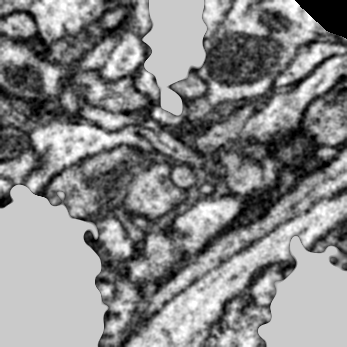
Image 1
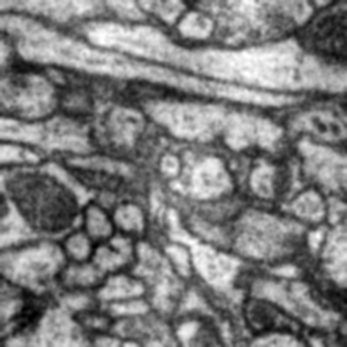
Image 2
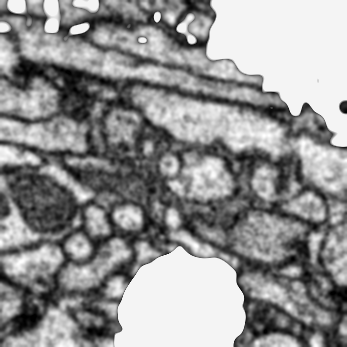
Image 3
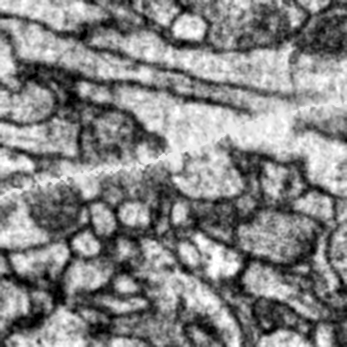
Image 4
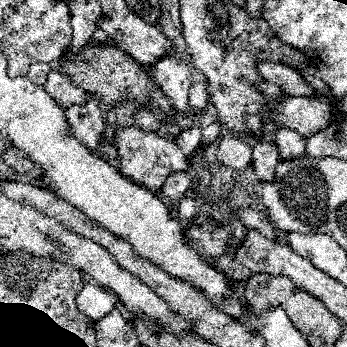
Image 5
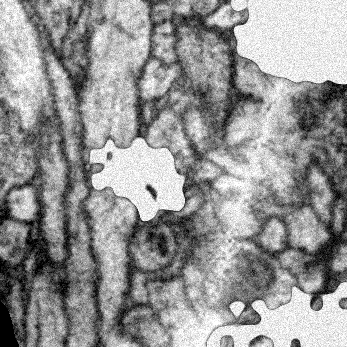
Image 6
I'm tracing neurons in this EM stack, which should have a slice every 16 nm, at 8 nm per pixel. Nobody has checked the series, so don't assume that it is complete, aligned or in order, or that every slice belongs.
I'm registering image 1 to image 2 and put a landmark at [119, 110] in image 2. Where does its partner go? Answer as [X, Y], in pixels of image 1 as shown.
[257, 176]

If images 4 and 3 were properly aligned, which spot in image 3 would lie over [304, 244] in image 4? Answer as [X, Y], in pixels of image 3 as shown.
[297, 246]

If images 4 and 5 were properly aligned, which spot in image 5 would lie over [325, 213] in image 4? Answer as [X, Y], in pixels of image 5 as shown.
[57, 79]

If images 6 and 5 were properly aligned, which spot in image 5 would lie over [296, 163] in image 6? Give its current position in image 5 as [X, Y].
[249, 79]

